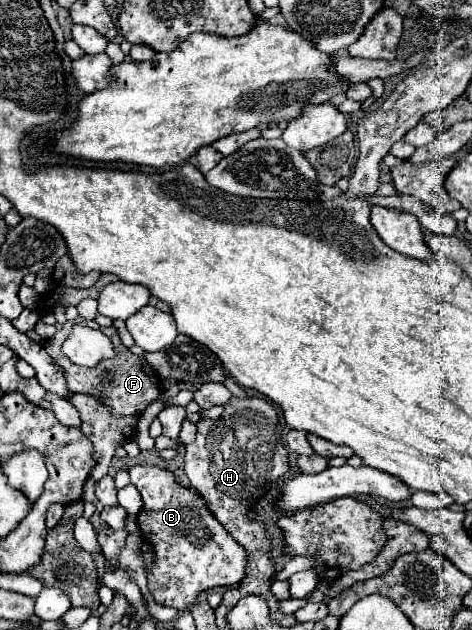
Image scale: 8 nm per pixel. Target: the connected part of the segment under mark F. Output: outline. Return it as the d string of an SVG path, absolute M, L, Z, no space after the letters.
M67 321L49 341L45 341L45 351L49 353L49 357L59 363L65 371L65 379L67 379L67 389L69 393L85 393L95 397L99 403L107 405L111 409L113 415L139 415L143 413L153 401L159 399L161 395L161 381L157 377L157 373L151 369L151 365L147 365L147 361L143 361L143 357L133 355L119 339L119 333L115 327L101 327L101 331L105 335L111 337L111 343L115 347L115 357L107 359L105 363L99 363L95 367L77 367L75 363L69 361L69 357L63 355L61 345L67 339L67 335L71 333L75 321Z

